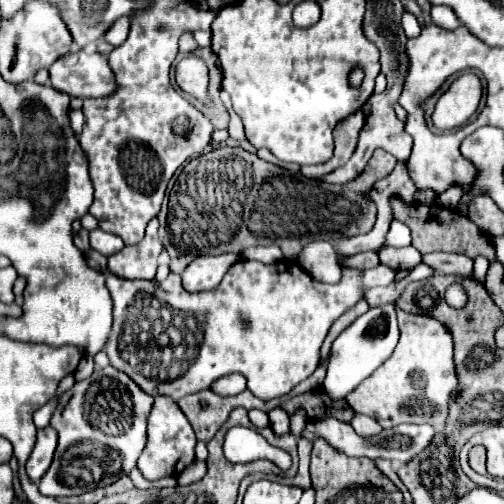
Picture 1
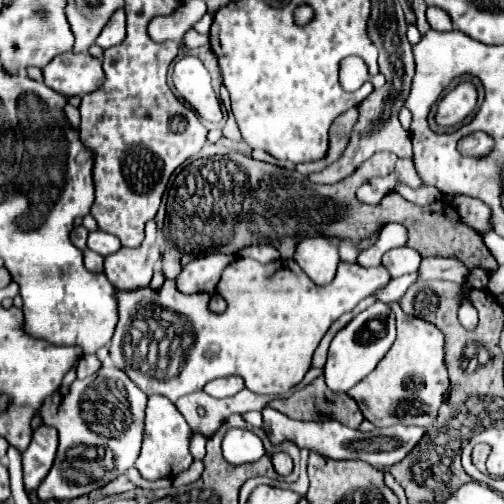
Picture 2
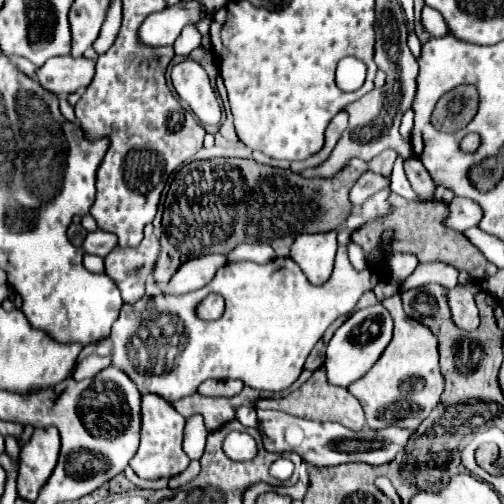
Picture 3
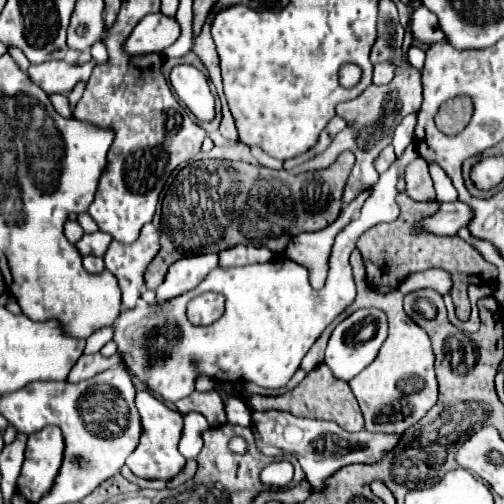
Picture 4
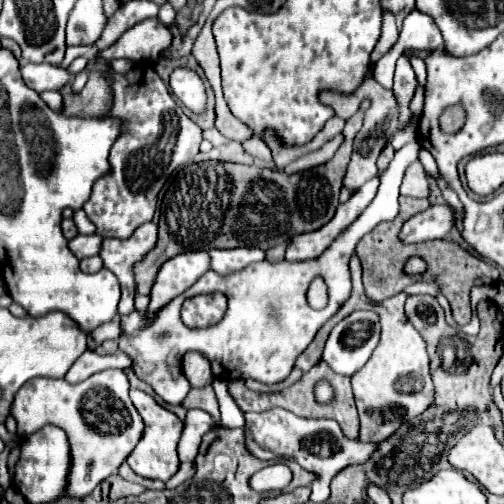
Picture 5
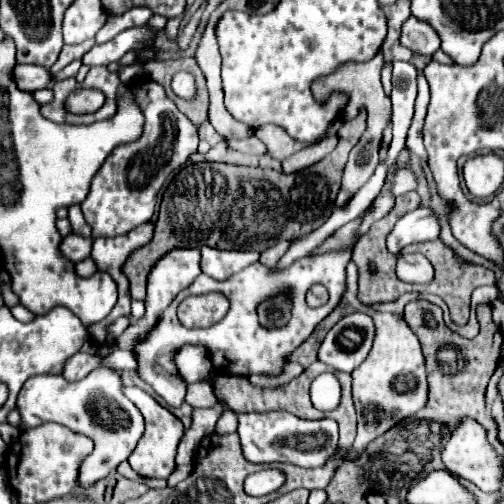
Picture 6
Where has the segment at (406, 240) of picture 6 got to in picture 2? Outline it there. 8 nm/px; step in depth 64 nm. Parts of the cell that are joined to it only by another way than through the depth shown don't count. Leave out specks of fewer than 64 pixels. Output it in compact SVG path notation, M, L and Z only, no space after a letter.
M456 196L454 206L460 214L460 218L472 226L478 232L490 232L492 224L490 224L490 216L492 210L488 210L488 204L484 204L482 200L470 198L470 196Z

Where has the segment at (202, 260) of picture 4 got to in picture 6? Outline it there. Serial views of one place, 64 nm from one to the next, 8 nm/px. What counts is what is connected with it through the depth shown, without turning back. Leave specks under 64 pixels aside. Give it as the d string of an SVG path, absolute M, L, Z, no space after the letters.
M176 248L165 254L150 271L148 276L148 294L146 294L146 314L136 320L128 330L124 330L124 334L118 338L118 348L122 350L132 350L134 344L138 340L142 340L152 326L158 322L160 314L168 308L170 300L182 292L184 288L188 288L188 284L192 284L192 280L196 280L196 276L200 274L200 250L198 248Z

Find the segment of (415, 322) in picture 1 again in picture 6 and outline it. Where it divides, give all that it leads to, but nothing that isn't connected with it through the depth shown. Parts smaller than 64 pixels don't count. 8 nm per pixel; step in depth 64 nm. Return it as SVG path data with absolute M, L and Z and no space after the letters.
M408 294L388 304L360 306L362 312L374 318L376 338L368 358L362 362L360 368L352 372L352 394L358 412L358 436L354 440L354 448L358 450L364 450L372 440L388 432L400 420L422 410L428 400L426 362L418 336L404 322L406 304Z

